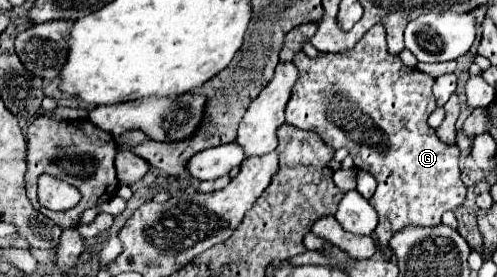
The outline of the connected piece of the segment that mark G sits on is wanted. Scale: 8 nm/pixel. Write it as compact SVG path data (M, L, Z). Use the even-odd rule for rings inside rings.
M377 25L369 29L369 33L345 55L321 53L317 59L311 59L301 51L293 57L293 63L299 69L299 79L285 109L287 123L303 131L317 133L331 149L347 147L355 167L365 169L375 177L377 191L369 203L379 213L375 235L379 251L385 257L393 259L393 249L389 249L389 237L393 237L393 233L405 229L405 225L439 225L445 211L455 211L465 201L467 189L459 171L459 147L443 143L435 129L427 125L427 117L437 107L431 91L435 79L427 73L421 73L419 69L405 67L397 55L391 55L387 51L383 27Z

